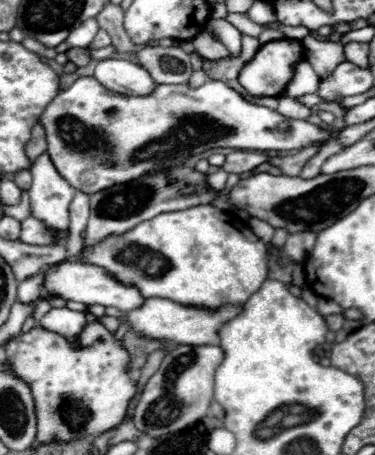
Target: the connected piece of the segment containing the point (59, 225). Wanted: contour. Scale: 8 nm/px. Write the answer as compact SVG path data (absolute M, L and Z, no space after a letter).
M46 152L32 162L30 172L32 186L28 194L32 202L32 216L40 218L50 228L68 230L68 204L76 190L56 172Z

